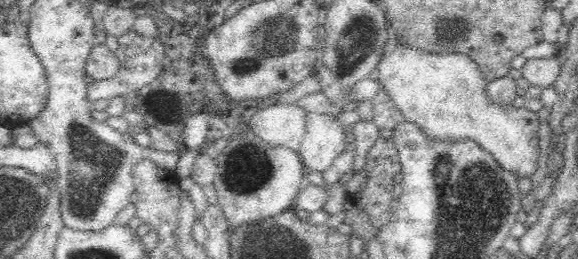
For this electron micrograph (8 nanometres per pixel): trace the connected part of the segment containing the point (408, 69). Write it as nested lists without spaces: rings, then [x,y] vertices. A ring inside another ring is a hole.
[[[387,17],[387,35],[389,35],[389,39],[387,39],[387,43],[385,43],[383,55],[381,55],[379,65],[377,65],[377,69],[375,69],[375,77],[381,81],[383,89],[385,89],[387,95],[395,101],[397,109],[401,109],[401,113],[405,115],[405,119],[409,119],[411,123],[415,123],[415,125],[417,125],[421,131],[425,131],[429,137],[439,137],[439,141],[463,141],[463,139],[471,137],[471,141],[475,141],[479,147],[483,147],[485,151],[489,151],[505,171],[513,171],[517,177],[533,177],[533,175],[535,175],[535,171],[537,171],[537,161],[539,161],[539,159],[537,159],[537,155],[539,155],[539,137],[537,137],[537,131],[539,131],[539,115],[537,115],[537,113],[533,113],[533,111],[529,111],[529,109],[525,109],[525,107],[517,109],[517,107],[513,107],[513,105],[497,105],[497,103],[493,103],[493,101],[487,97],[487,93],[485,93],[487,81],[483,79],[479,67],[477,67],[467,55],[463,55],[463,53],[459,53],[459,51],[425,51],[425,47],[417,47],[417,43],[409,43],[409,41],[407,41],[407,35],[397,33],[397,23],[393,23],[393,19],[389,19],[389,17]]]

